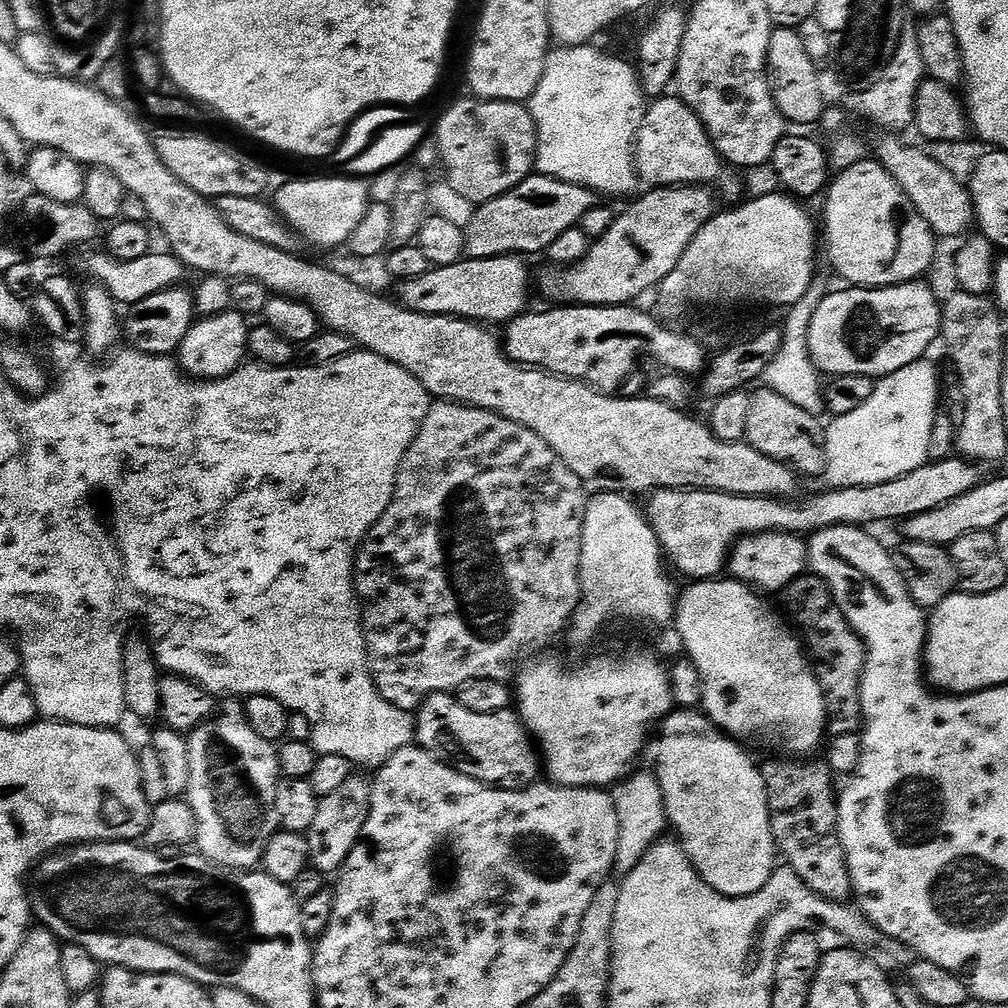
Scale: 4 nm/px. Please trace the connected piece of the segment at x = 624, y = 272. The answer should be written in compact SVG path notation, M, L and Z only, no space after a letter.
M681 186L681 187L653 187L646 191L641 200L633 199L628 209L617 215L614 226L601 240L595 241L589 247L588 252L576 264L561 267L556 272L548 272L540 280L540 288L552 299L552 302L563 302L568 306L581 304L594 304L598 308L605 308L611 304L631 305L643 292L648 292L659 286L678 266L682 254L686 254L686 246L694 242L694 234L706 226L706 222L712 219L712 196L704 186Z

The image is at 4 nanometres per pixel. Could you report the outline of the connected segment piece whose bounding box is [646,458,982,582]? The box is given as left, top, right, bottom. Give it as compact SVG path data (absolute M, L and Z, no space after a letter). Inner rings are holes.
M949 458L923 464L918 470L910 470L910 474L902 474L902 478L878 486L832 488L821 496L808 496L795 502L775 496L735 496L687 488L659 488L647 497L646 515L673 569L676 567L692 582L714 580L725 571L736 541L744 536L763 532L811 534L839 524L872 526L868 524L884 524L887 520L903 522L914 514L926 514L926 510L946 506L946 502L954 502L954 498L962 498L962 494L974 490L982 480L976 470L975 463Z

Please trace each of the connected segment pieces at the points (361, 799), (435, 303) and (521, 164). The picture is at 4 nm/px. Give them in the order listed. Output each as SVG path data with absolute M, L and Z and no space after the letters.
M353 774L334 794L323 797L318 806L318 814L314 817L314 826L306 833L310 846L311 867L325 874L339 873L340 868L346 862L350 850L358 842L362 834L362 826L366 826L366 818L370 810L371 783L363 780L360 774Z
M519 255L495 256L494 258L482 258L481 260L465 258L450 266L442 266L441 268L429 267L426 274L422 274L418 278L410 278L399 285L399 303L418 314L475 320L488 326L493 326L492 324L507 325L509 320L515 320L516 317L524 315L529 307L528 268L520 260L523 259Z
M467 98L468 100L460 100L457 104L452 104L440 116L436 128L434 124L434 136L436 132L436 152L440 155L440 160L444 163L444 172L448 175L448 184L461 196L464 200L469 200L472 206L485 204L488 200L498 198L502 194L506 194L514 186L521 184L525 178L533 175L536 166L536 124L534 118L531 117L529 109L523 103L515 100L478 100L475 98Z

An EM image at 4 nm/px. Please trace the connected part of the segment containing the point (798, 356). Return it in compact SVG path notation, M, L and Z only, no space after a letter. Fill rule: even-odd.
M819 259L813 268L810 286L807 287L806 293L787 309L788 314L780 328L783 334L782 347L778 349L778 355L774 357L774 362L770 362L770 366L766 366L762 377L763 387L774 390L774 394L782 394L782 398L794 402L794 406L799 406L800 409L806 410L806 414L815 417L819 417L825 411L824 388L822 387L822 373L816 369L810 358L808 336L811 319L814 318L818 307L833 291L835 285L833 282L836 282L836 268L831 260Z

